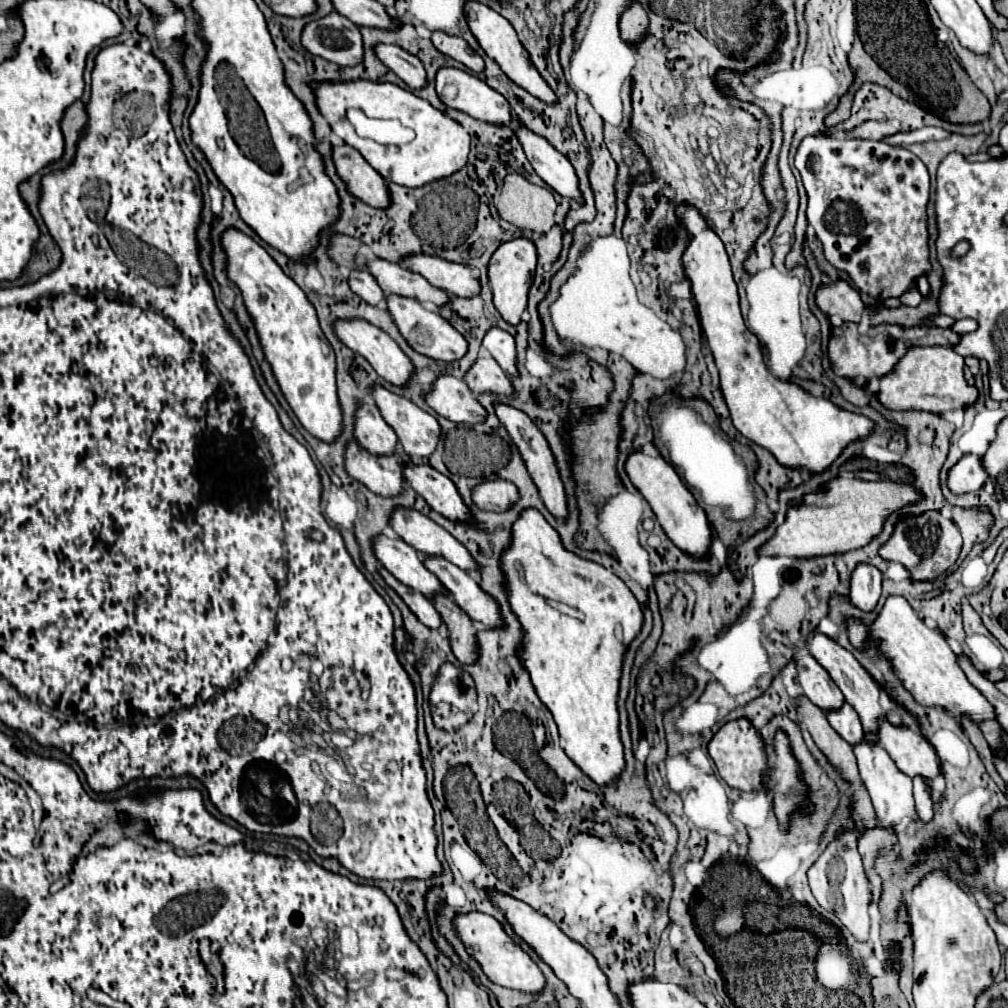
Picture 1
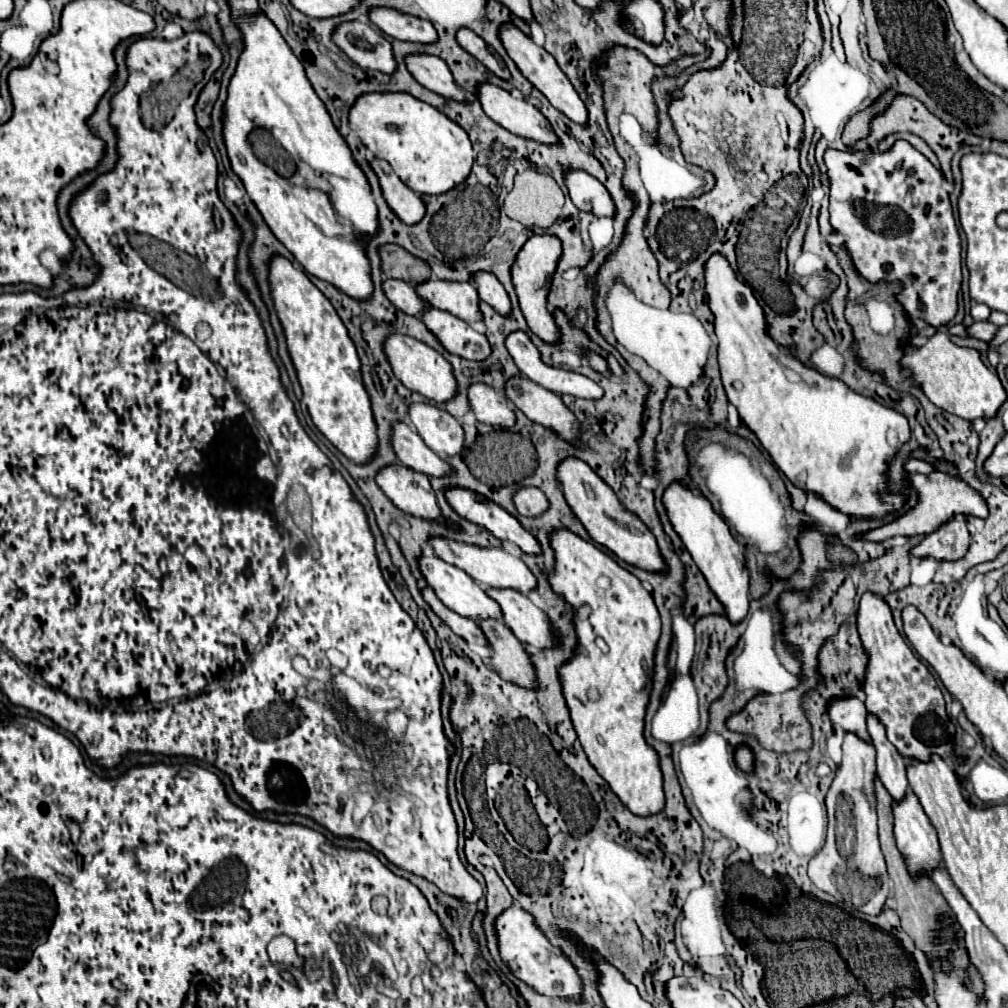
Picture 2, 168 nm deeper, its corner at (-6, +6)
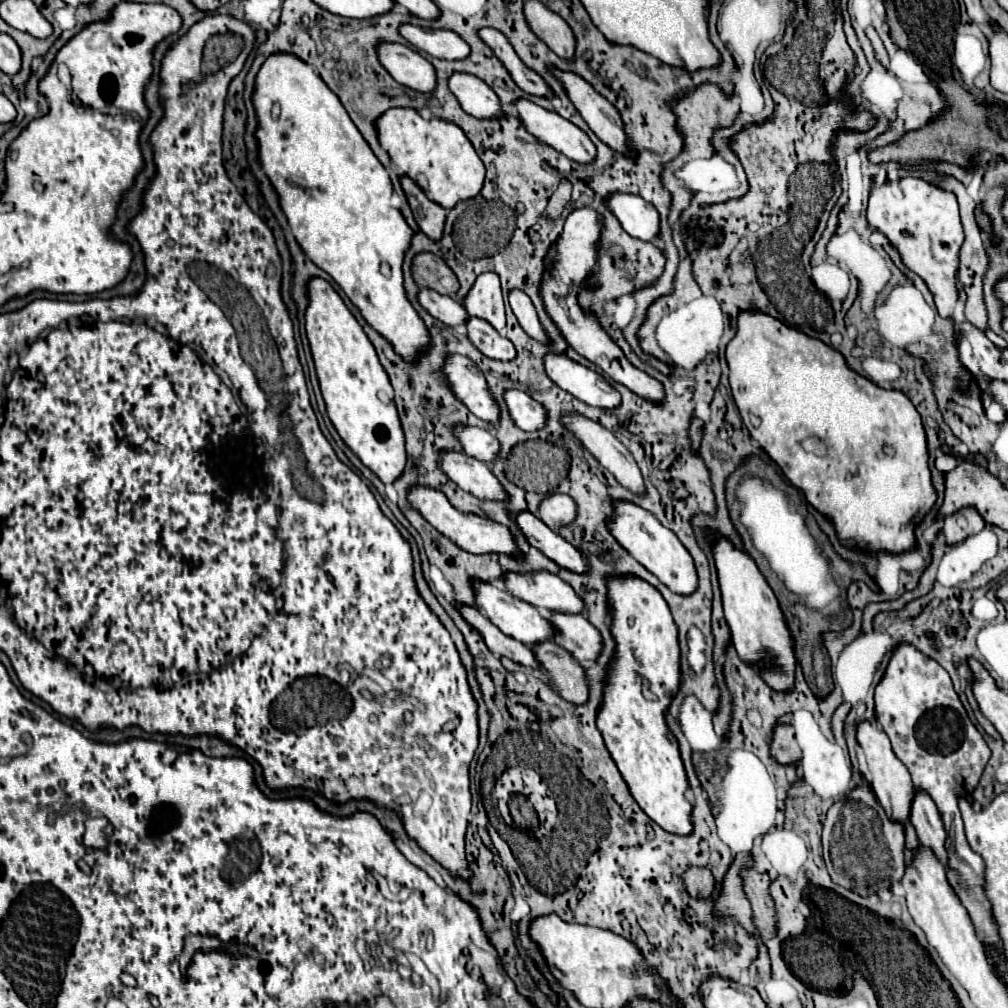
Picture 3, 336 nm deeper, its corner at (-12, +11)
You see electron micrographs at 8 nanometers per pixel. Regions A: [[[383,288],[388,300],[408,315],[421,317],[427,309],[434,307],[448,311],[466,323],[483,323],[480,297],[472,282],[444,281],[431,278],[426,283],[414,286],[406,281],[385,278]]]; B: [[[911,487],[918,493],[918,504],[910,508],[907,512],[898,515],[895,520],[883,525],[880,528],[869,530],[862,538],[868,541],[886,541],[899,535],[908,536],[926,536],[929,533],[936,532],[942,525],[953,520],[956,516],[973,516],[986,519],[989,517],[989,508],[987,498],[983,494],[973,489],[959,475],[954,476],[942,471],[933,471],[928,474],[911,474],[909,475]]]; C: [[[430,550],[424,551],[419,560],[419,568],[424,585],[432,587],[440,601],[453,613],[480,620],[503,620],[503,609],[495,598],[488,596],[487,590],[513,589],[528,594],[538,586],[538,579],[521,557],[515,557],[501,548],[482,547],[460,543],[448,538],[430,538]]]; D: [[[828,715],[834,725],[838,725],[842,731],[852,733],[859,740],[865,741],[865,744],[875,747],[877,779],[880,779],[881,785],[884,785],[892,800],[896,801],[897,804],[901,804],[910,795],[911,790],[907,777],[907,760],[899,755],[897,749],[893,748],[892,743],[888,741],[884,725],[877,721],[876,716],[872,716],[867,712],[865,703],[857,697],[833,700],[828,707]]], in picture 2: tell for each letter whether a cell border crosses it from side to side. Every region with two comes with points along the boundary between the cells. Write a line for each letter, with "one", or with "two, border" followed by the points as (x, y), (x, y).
A: two, border (415, 286), (415, 290), (431, 306)
B: one
C: two, border (429, 550), (447, 562), (461, 568), (486, 590)
D: two, border (869, 714), (866, 717), (866, 727), (873, 744)

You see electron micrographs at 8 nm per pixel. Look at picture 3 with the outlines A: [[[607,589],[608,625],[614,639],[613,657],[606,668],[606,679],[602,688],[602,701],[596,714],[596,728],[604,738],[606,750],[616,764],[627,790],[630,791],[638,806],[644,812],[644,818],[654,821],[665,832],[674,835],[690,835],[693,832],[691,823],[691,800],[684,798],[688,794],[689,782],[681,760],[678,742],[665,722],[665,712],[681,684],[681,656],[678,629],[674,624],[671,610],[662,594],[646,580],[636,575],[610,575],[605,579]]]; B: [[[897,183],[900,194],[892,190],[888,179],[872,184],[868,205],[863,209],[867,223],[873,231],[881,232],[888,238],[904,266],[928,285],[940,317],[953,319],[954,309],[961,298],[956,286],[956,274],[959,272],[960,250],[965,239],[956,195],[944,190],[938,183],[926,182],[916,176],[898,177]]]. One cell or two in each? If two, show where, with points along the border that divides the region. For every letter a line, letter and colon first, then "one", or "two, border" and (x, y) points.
A: one
B: one

